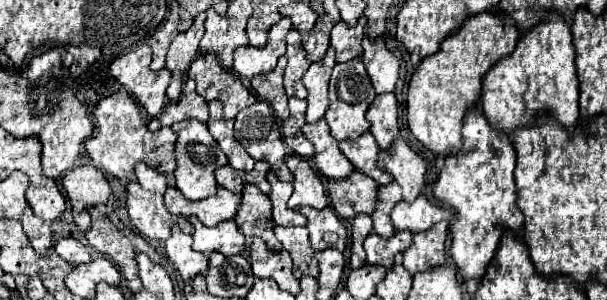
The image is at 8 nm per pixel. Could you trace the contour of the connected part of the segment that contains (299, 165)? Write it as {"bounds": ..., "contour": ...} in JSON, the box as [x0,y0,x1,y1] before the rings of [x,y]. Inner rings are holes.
{"bounds":[286,154,328,210],"contour":[[[286,154],[286,164],[290,172],[294,174],[294,192],[288,200],[290,208],[296,206],[312,206],[316,210],[322,210],[328,206],[328,198],[322,186],[322,180],[318,172],[310,166],[308,160],[296,156],[296,154]]]}

